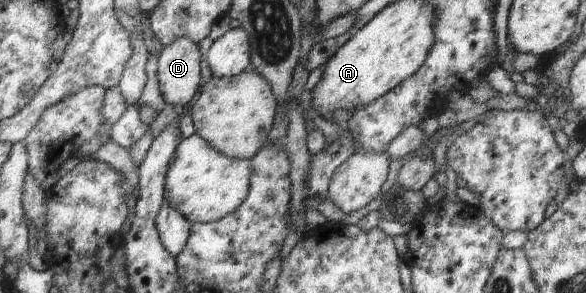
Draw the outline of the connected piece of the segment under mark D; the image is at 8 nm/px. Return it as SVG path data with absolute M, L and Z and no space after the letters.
M187 38L176 39L158 55L157 77L166 103L185 107L199 91L202 54L198 44Z

